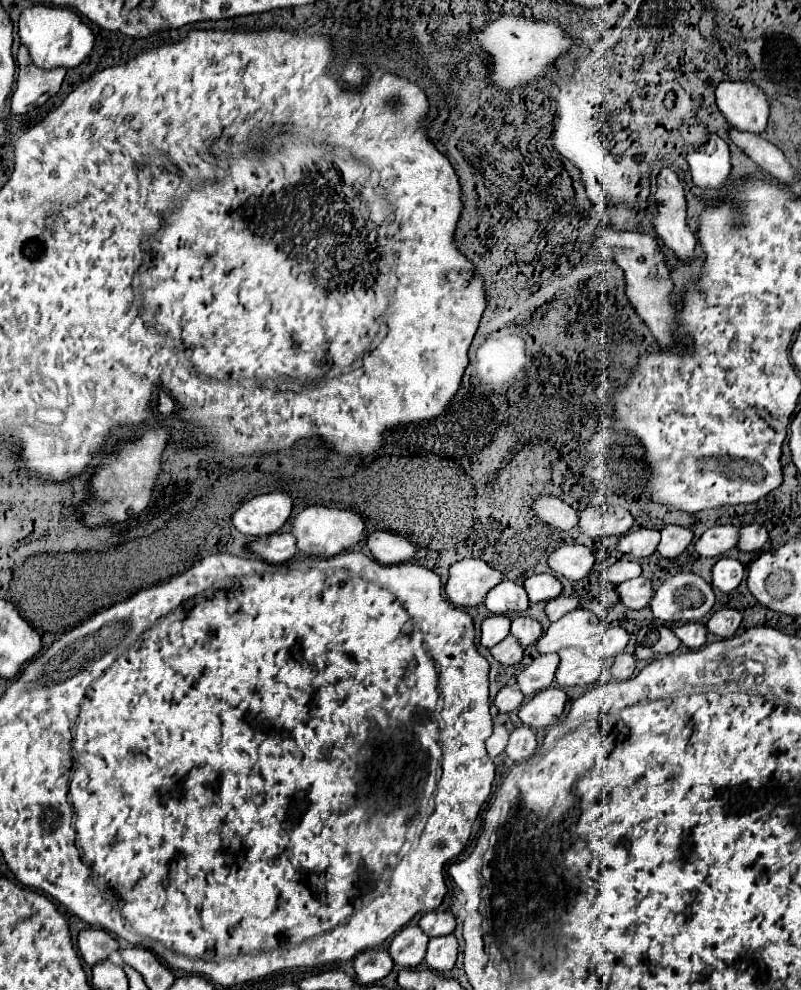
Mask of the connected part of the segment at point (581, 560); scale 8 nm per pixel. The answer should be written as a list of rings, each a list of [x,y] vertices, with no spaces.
[[[561,545],[549,555],[547,565],[551,567],[551,571],[563,577],[571,581],[579,581],[587,577],[589,571],[593,569],[595,557],[593,551],[587,549],[585,545]]]

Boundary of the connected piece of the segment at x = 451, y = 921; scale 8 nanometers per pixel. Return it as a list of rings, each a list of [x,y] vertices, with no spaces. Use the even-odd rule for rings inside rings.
[[[425,913],[419,919],[419,927],[427,937],[451,935],[455,929],[455,917],[451,913]]]

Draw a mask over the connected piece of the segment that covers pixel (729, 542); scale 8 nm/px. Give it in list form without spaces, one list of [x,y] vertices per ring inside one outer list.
[[[715,525],[707,529],[695,543],[695,551],[703,557],[719,557],[733,549],[739,539],[739,527],[735,525]]]

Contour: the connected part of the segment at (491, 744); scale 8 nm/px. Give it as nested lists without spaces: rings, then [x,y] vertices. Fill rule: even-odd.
[[[497,725],[493,729],[493,735],[487,739],[487,753],[489,753],[489,757],[497,757],[499,753],[503,753],[505,747],[507,747],[507,741],[509,741],[507,729],[503,725]]]

